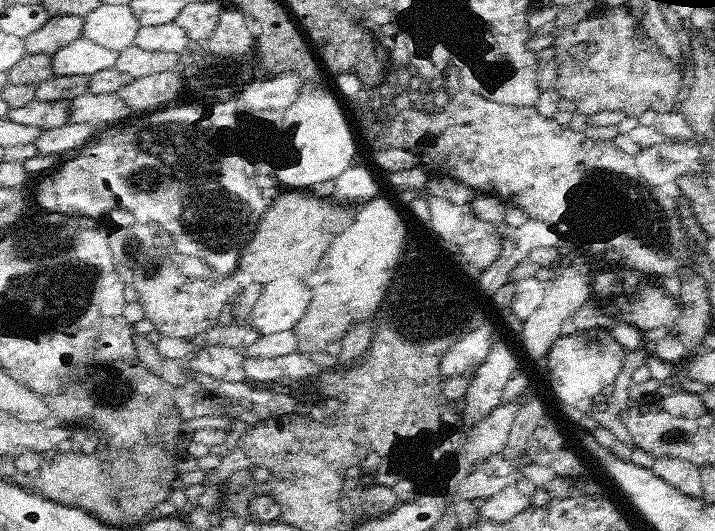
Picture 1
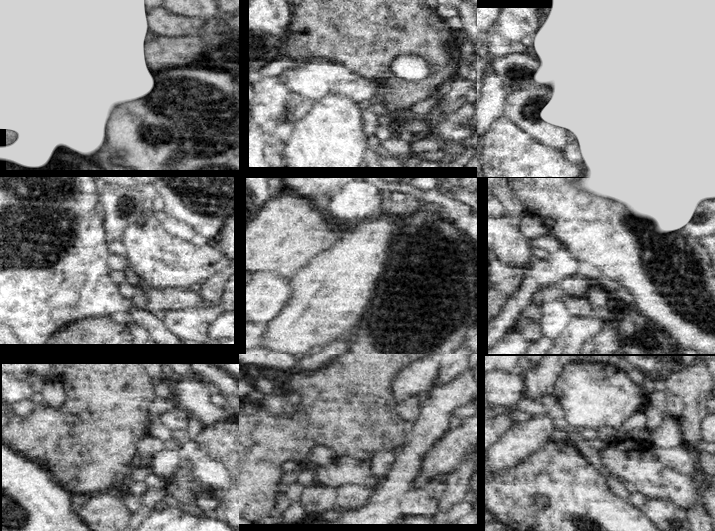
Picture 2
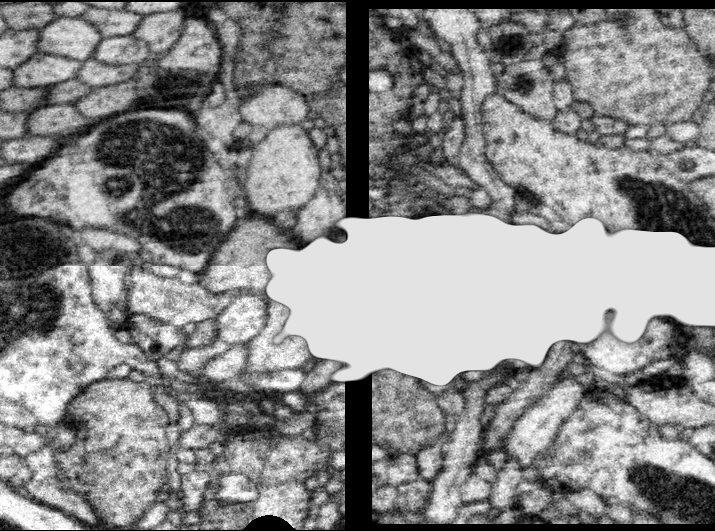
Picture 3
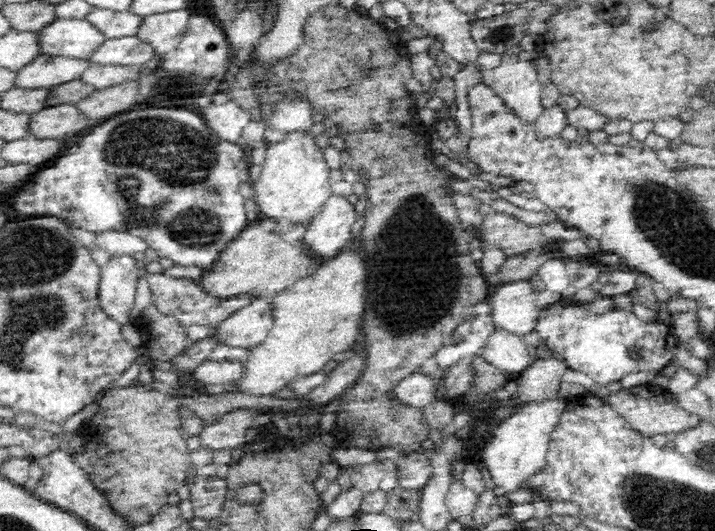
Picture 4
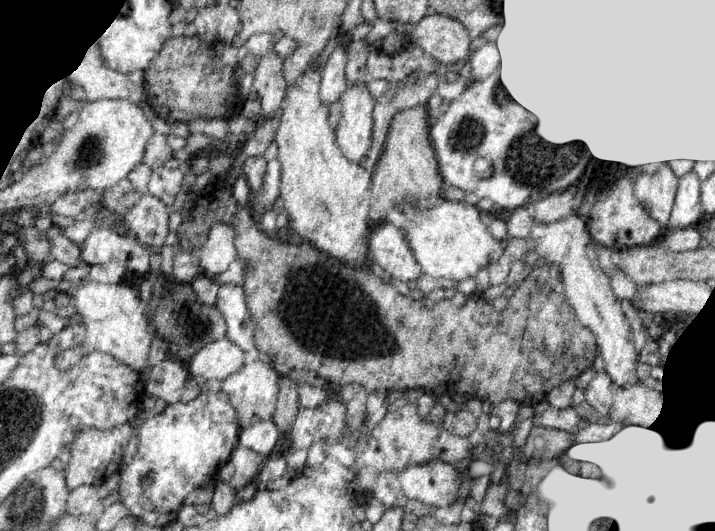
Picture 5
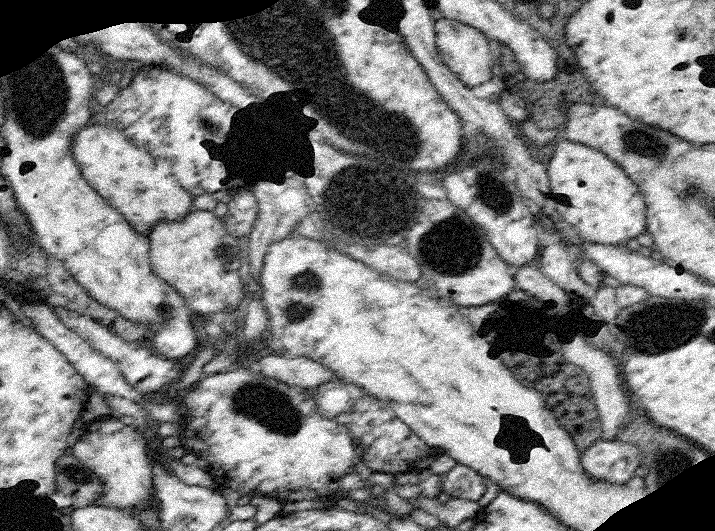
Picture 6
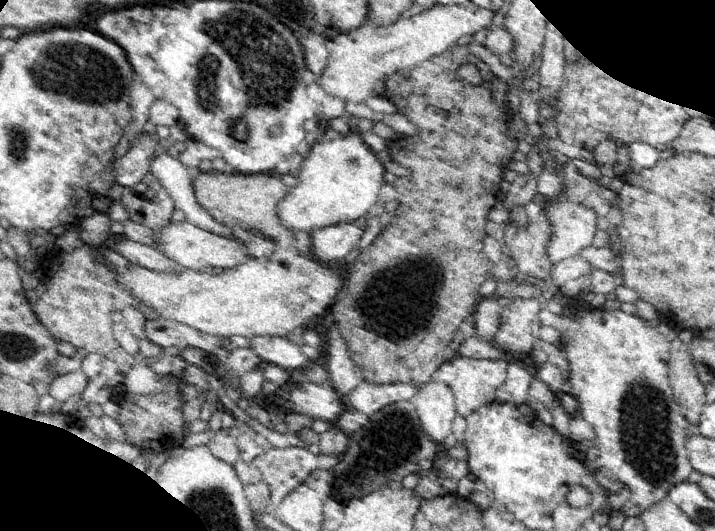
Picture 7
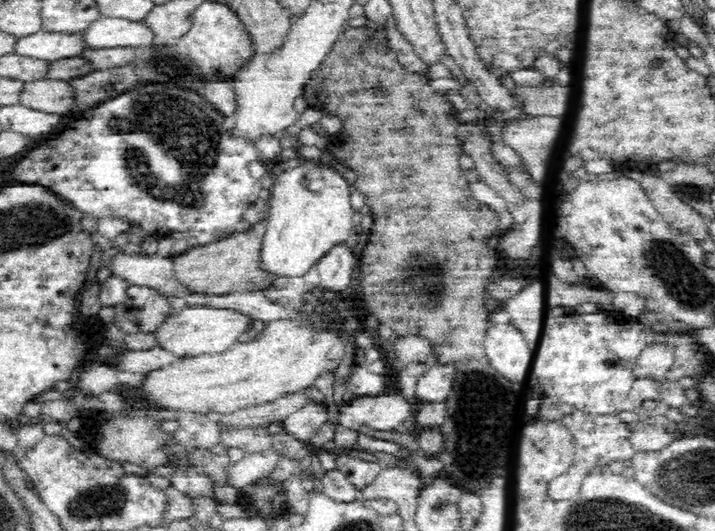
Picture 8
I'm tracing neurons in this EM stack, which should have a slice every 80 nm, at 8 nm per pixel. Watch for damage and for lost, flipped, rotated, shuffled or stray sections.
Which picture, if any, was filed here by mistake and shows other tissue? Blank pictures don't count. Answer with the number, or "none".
6

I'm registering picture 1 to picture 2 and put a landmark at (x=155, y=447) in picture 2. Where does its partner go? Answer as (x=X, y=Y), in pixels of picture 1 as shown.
(x=200, y=467)

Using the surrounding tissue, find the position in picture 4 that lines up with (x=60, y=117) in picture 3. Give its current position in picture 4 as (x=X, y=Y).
(x=72, y=116)

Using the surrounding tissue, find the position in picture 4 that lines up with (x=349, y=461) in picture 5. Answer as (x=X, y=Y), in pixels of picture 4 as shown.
(x=535, y=184)

